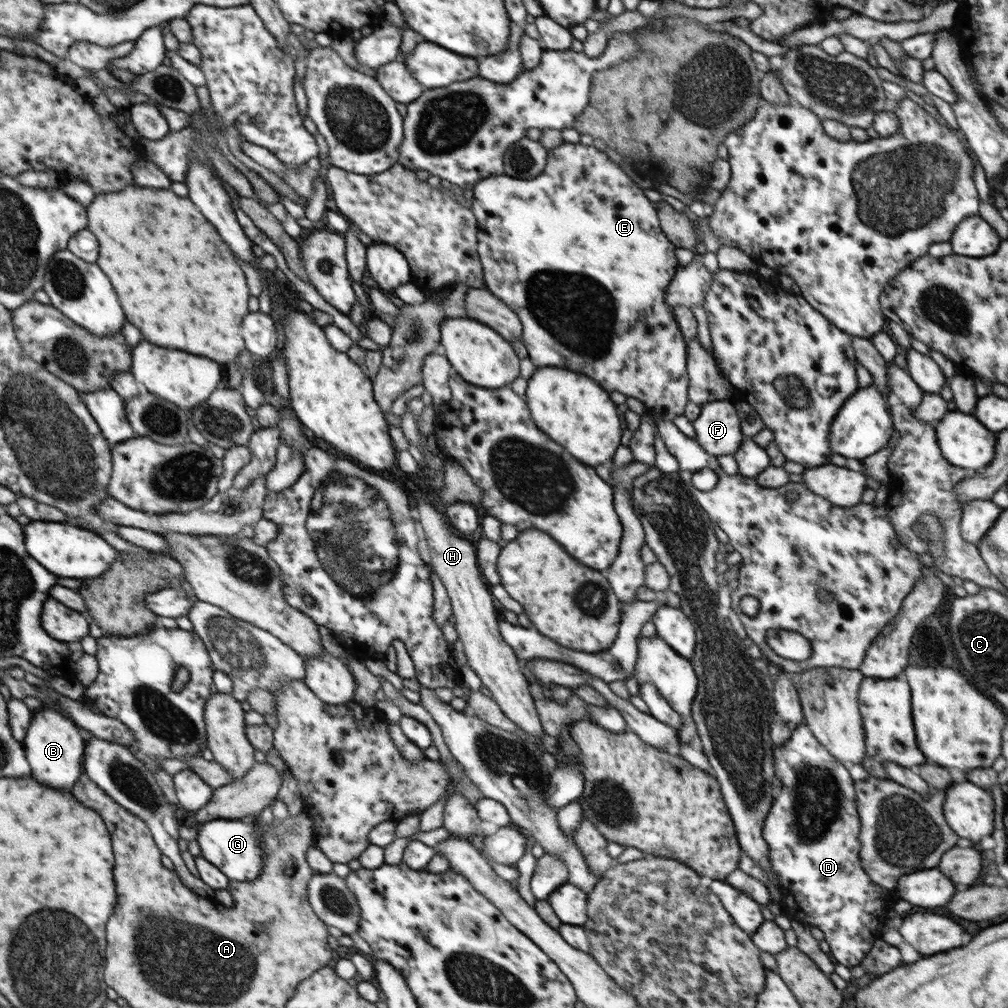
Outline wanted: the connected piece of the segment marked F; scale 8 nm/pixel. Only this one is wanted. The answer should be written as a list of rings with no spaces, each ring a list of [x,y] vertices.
[[[731,399],[701,405],[701,414],[693,425],[697,434],[694,439],[715,457],[733,455],[746,438]]]

